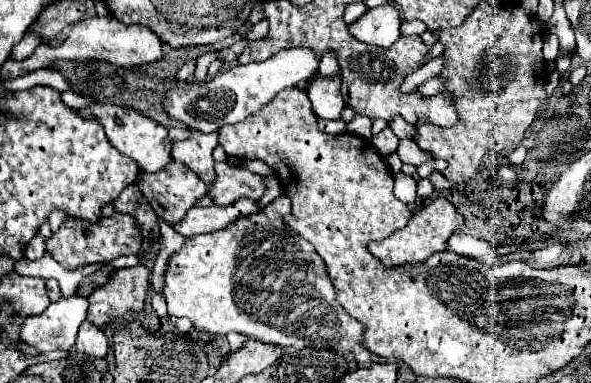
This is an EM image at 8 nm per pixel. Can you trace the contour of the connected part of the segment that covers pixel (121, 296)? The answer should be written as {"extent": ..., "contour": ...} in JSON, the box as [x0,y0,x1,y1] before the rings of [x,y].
{"extent":[87,265,149,327],"contour":[[[143,265],[123,267],[113,273],[107,285],[95,289],[89,299],[87,319],[101,327],[109,321],[123,319],[127,313],[141,313],[149,289],[149,271]]]}

